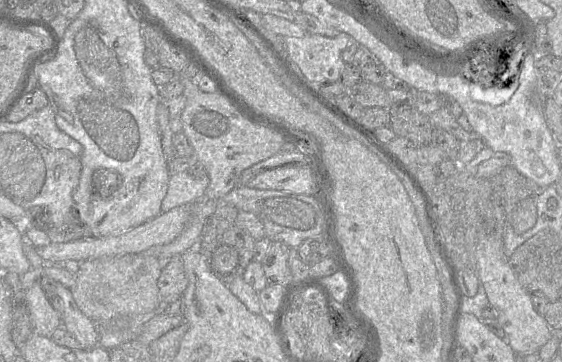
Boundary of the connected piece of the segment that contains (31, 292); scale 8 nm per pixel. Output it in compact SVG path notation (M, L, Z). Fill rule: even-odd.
M35 280L27 291L26 301L34 332L51 337L51 334L62 325L62 318L47 300L40 280Z

